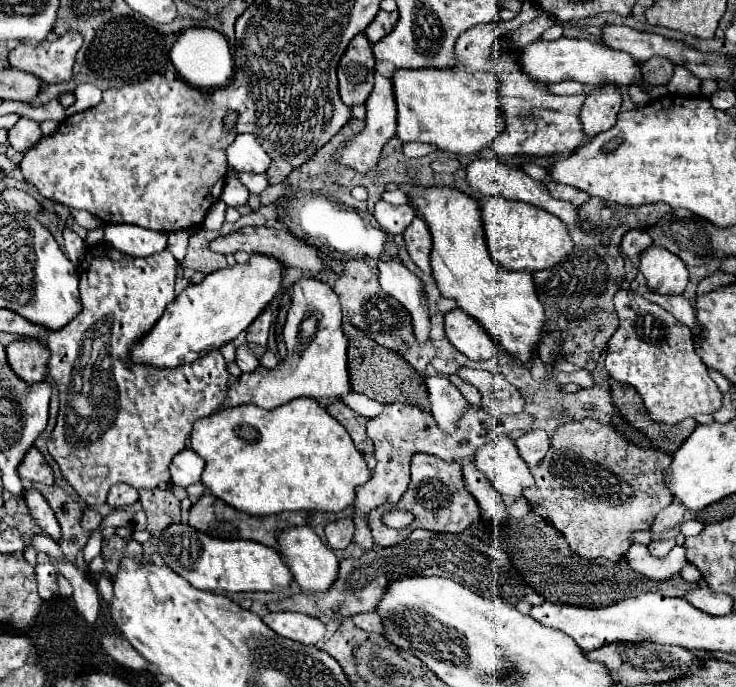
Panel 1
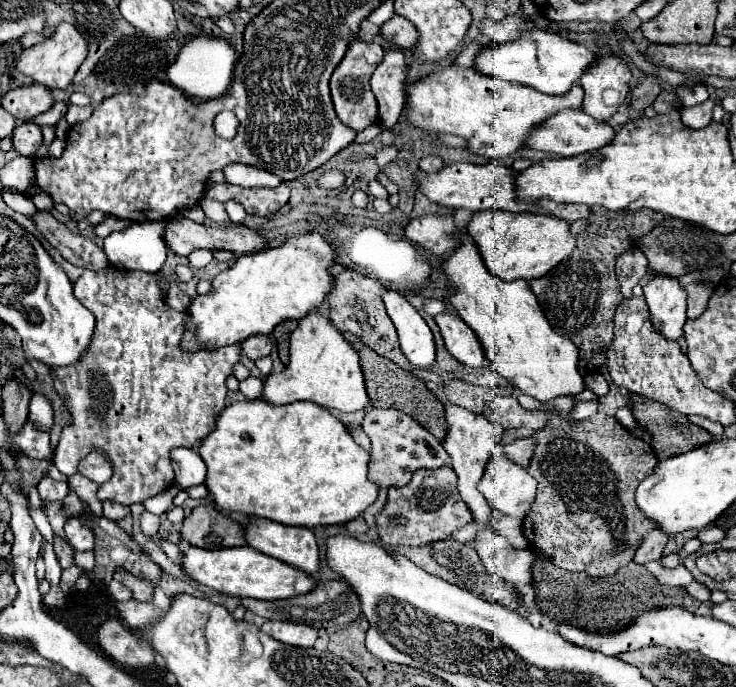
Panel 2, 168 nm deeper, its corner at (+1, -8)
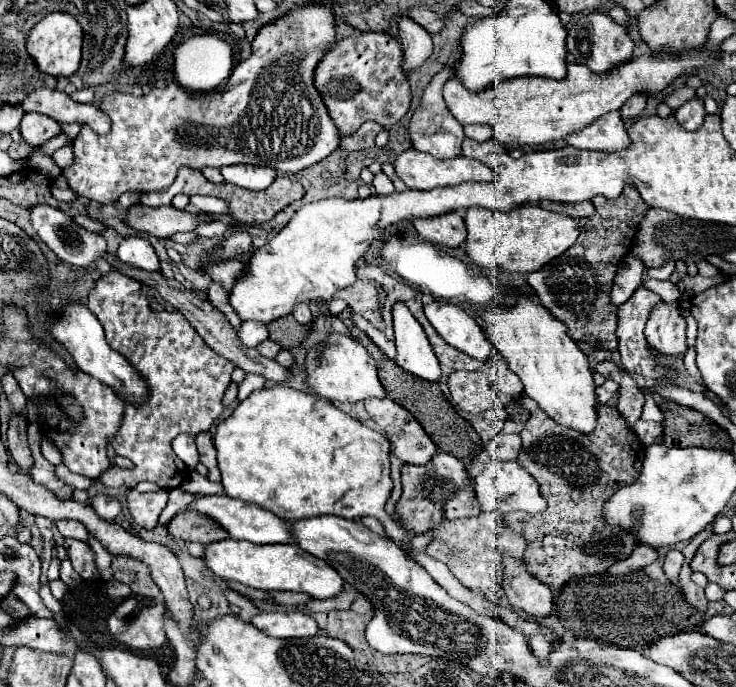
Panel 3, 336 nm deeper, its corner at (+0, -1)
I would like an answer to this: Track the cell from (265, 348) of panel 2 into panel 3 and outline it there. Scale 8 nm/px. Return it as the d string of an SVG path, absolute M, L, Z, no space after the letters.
M266 339L266 341L262 341L262 343L256 347L256 351L258 351L260 355L264 355L264 357L274 359L276 353L280 351L280 345L278 345L276 341L272 341L272 339Z

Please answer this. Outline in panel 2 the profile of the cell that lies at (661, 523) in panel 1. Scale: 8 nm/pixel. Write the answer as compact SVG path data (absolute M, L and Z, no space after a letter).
M655 528L653 532L649 532L649 534L645 536L643 544L641 544L639 550L635 552L633 562L637 562L637 564L647 564L647 562L651 562L651 560L659 560L659 558L663 556L663 548L665 548L667 540L669 540L669 538L665 538L665 536L661 534L661 530Z

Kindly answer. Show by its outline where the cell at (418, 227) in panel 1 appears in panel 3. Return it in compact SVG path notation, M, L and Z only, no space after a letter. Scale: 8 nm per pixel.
M450 211L438 217L430 217L430 219L414 219L412 223L418 235L424 241L430 241L434 245L458 247L460 243L466 241L464 217L458 211Z

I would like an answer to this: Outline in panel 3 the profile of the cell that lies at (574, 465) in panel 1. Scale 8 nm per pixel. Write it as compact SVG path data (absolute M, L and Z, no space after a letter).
M522 395L518 403L530 413L520 433L522 451L518 463L538 481L548 507L538 515L510 513L504 519L510 529L526 539L524 559L530 565L530 573L558 589L572 577L606 571L616 561L626 559L638 545L630 531L604 523L602 503L620 487L638 479L646 447L612 405L598 405L596 429L592 435L582 435L554 423L528 395Z

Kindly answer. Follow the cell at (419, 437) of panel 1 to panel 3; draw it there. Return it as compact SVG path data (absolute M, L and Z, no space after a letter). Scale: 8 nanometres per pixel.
M388 397L366 399L368 415L386 431L392 443L392 455L408 465L426 465L436 455L436 445L426 435L422 425L402 405Z

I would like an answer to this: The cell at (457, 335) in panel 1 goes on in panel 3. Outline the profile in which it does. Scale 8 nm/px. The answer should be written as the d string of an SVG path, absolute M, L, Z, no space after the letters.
M434 301L424 305L424 313L440 337L454 349L478 361L484 361L492 351L492 343L484 335L482 327L472 317L468 317L462 307Z

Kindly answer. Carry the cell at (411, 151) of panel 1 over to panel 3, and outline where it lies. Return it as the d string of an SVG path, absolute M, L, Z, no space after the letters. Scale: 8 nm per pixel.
M464 125L466 137L472 137L476 141L486 141L492 137L492 127L488 125Z

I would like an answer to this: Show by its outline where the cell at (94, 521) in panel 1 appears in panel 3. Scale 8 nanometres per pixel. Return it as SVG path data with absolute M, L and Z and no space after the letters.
M62 519L62 521L56 521L56 527L64 537L74 537L78 541L88 541L88 531L80 521Z

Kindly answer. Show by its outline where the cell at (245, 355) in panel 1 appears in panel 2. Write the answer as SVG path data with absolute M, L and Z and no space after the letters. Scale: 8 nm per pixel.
M249 376L247 380L241 382L241 394L245 398L249 398L249 400L261 398L263 396L263 380L255 378L255 376Z

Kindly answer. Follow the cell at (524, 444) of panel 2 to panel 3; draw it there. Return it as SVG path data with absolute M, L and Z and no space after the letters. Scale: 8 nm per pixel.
M500 433L488 443L490 455L496 459L502 459L502 461L516 459L520 449L522 449L522 441L520 441L520 435L516 435L516 433L512 433L512 435Z

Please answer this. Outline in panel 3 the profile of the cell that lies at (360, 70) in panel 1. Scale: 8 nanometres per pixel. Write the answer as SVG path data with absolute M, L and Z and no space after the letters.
M358 33L340 39L316 67L320 91L340 135L352 135L362 123L376 121L384 129L398 123L410 107L410 85L400 69L400 43L386 33Z

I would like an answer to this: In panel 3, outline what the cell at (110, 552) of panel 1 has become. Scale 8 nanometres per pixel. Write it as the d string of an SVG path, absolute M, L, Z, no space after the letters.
M114 557L112 569L114 569L114 579L120 583L128 583L134 595L148 597L154 601L160 597L160 589L152 581L150 571L144 563L130 557Z

